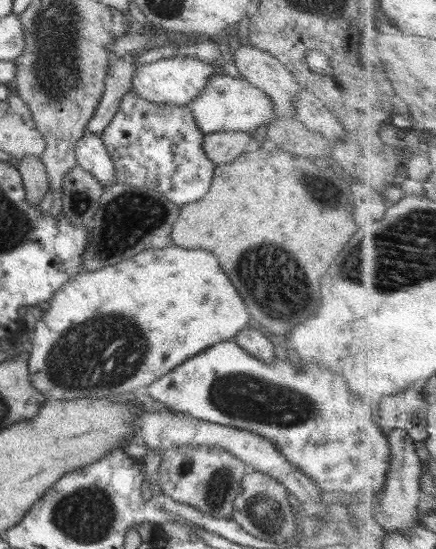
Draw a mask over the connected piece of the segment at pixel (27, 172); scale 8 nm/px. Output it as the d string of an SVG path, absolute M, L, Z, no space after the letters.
M25 156L25 158L20 159L18 169L24 182L27 200L33 206L38 206L43 196L50 190L45 165L41 162L41 159L35 156Z

